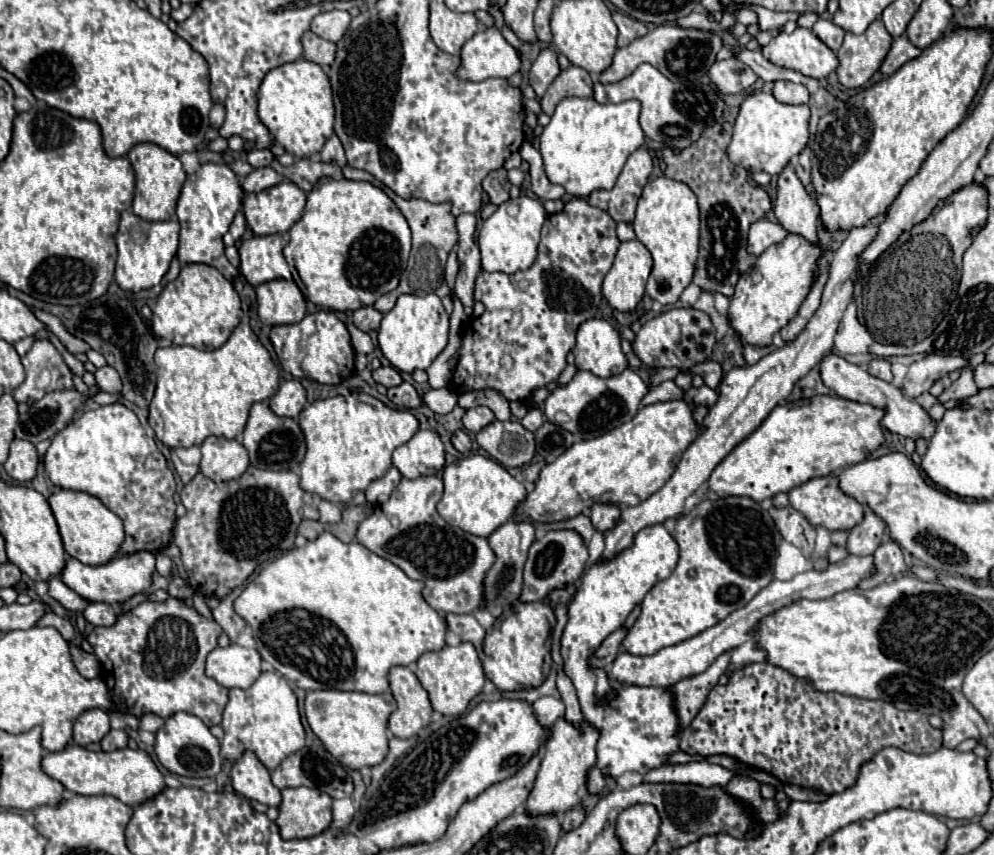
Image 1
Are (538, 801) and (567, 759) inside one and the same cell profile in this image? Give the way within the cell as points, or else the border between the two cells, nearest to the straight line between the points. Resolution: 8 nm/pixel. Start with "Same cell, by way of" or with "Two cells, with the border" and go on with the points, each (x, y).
Same cell, by way of (548, 775)

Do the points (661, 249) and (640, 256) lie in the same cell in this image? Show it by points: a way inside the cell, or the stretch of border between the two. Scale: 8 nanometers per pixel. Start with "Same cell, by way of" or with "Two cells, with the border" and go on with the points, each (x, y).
Two cells, with the border (636, 238), (638, 241), (641, 241), (648, 248), (648, 251), (650, 251), (653, 257), (652, 272), (648, 277), (645, 293)

